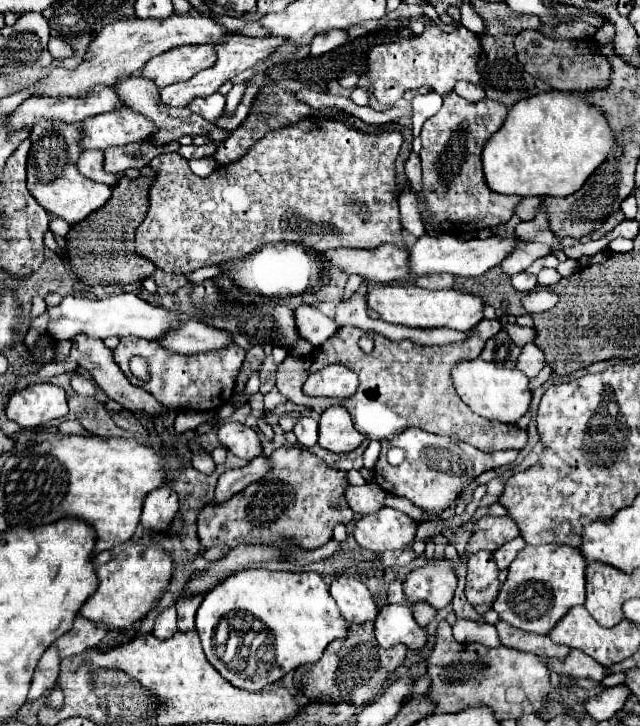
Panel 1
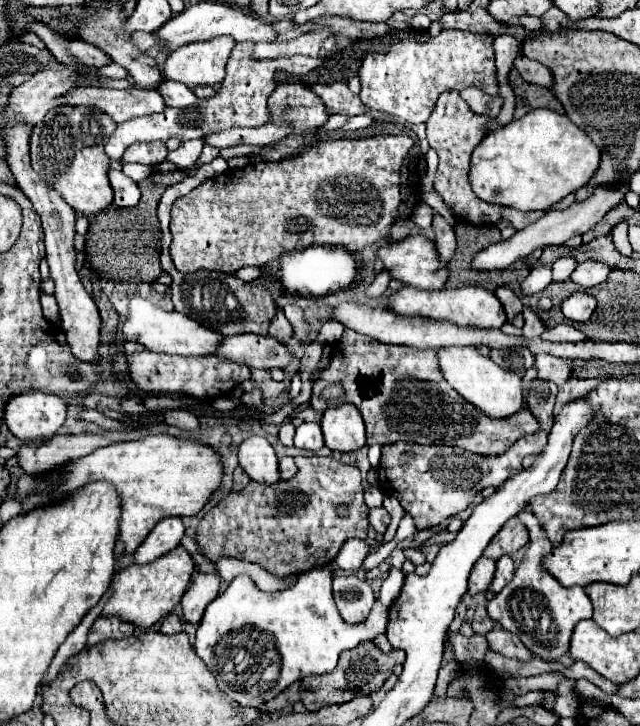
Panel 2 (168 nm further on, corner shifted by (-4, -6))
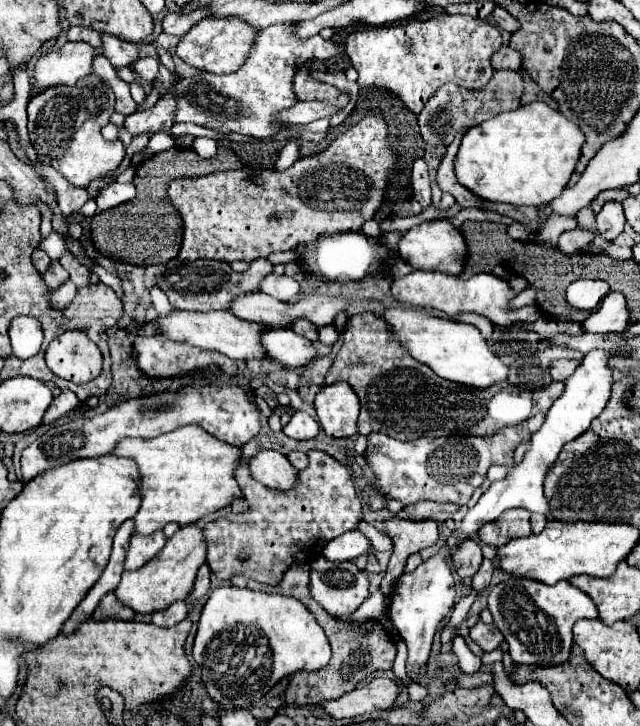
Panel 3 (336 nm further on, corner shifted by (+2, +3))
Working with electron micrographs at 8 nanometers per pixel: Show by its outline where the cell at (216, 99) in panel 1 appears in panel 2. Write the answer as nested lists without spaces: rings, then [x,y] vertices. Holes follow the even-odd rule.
[[[163,81],[159,85],[159,93],[163,95],[165,103],[175,109],[195,109],[195,105],[199,105],[197,95],[191,89],[187,89],[183,83]]]

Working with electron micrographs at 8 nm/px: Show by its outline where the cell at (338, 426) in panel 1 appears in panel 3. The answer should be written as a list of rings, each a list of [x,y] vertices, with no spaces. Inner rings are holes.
[[[345,382],[323,386],[315,396],[317,420],[327,436],[343,438],[357,434],[359,398]]]

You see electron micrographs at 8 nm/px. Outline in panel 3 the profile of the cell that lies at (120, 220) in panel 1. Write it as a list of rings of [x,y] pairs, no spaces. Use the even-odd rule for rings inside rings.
[[[217,144],[217,154],[209,160],[201,158],[193,148],[173,146],[165,152],[147,158],[141,164],[143,166],[135,170],[135,180],[133,180],[137,196],[131,202],[95,214],[91,222],[91,238],[95,248],[109,258],[137,266],[149,266],[159,262],[163,264],[177,256],[177,252],[181,250],[181,236],[183,236],[181,214],[173,208],[167,194],[169,182],[181,176],[195,178],[219,170],[239,170],[243,168],[243,162],[233,154],[233,150],[225,148],[223,144]]]

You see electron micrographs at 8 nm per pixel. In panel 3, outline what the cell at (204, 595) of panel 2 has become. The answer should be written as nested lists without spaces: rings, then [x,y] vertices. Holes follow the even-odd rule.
[[[203,564],[203,566],[199,568],[199,572],[197,572],[197,580],[195,580],[195,586],[193,586],[191,598],[199,600],[199,598],[203,598],[203,596],[209,592],[209,584],[211,584],[209,576],[211,576],[211,570],[209,570],[207,564]]]

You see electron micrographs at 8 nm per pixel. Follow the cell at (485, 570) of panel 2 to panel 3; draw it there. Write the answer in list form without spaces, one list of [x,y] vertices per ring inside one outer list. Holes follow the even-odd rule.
[[[469,538],[469,540],[465,540],[465,544],[461,544],[461,548],[457,548],[457,552],[453,552],[451,560],[453,560],[455,572],[461,578],[471,578],[483,562],[483,554],[481,554],[479,544]]]

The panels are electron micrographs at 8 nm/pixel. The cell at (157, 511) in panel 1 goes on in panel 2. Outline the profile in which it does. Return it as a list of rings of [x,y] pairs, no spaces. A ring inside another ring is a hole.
[[[165,517],[155,525],[155,529],[147,535],[147,539],[135,551],[135,563],[149,563],[175,549],[185,533],[185,525],[179,517]]]

